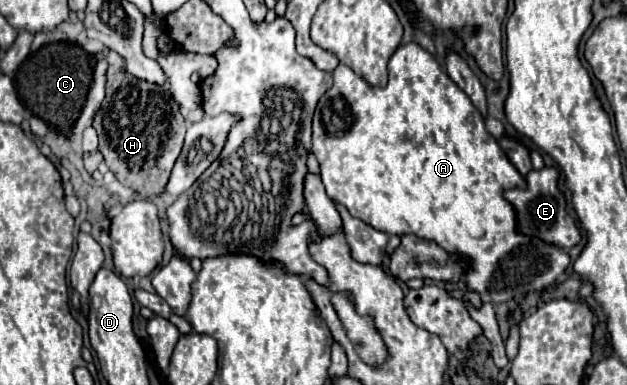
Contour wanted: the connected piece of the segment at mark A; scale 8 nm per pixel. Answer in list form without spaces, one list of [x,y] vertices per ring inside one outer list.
[[[415,42],[403,44],[403,48],[399,46],[395,50],[395,54],[391,56],[391,60],[389,60],[389,84],[385,88],[371,86],[363,78],[357,78],[355,72],[349,66],[339,64],[335,68],[333,86],[321,96],[321,100],[315,108],[311,150],[313,150],[313,154],[319,162],[321,180],[323,180],[323,186],[325,186],[329,198],[343,204],[349,210],[351,216],[371,224],[373,228],[379,228],[381,232],[398,236],[404,234],[423,236],[425,240],[435,240],[445,252],[451,252],[451,256],[459,254],[459,256],[467,258],[469,268],[467,268],[467,272],[463,272],[463,284],[467,286],[469,292],[477,292],[481,302],[501,304],[501,302],[509,302],[509,300],[515,300],[515,298],[525,298],[531,292],[543,292],[543,290],[551,288],[557,282],[557,278],[565,272],[565,268],[571,264],[571,258],[563,248],[555,248],[555,244],[547,244],[545,240],[535,240],[535,236],[519,236],[519,232],[515,232],[515,208],[511,208],[511,204],[507,204],[507,200],[503,200],[503,192],[509,190],[509,188],[526,189],[525,177],[519,174],[519,170],[511,164],[511,160],[507,160],[507,156],[499,148],[497,140],[489,136],[483,116],[471,104],[467,94],[441,70],[437,60],[427,50],[419,48],[419,44],[415,44]]]

